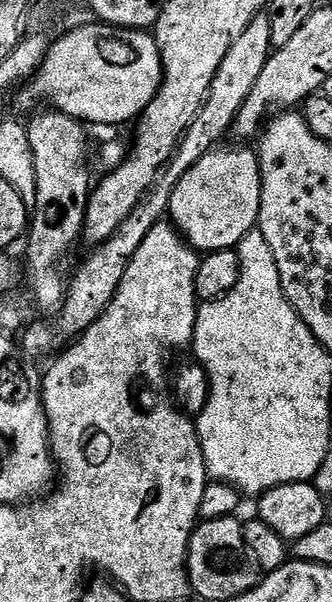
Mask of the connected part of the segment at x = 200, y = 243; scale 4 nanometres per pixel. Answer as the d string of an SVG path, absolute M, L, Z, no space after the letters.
M216 148L201 156L171 193L170 221L199 252L234 250L249 231L256 229L261 208L259 156L251 150Z

